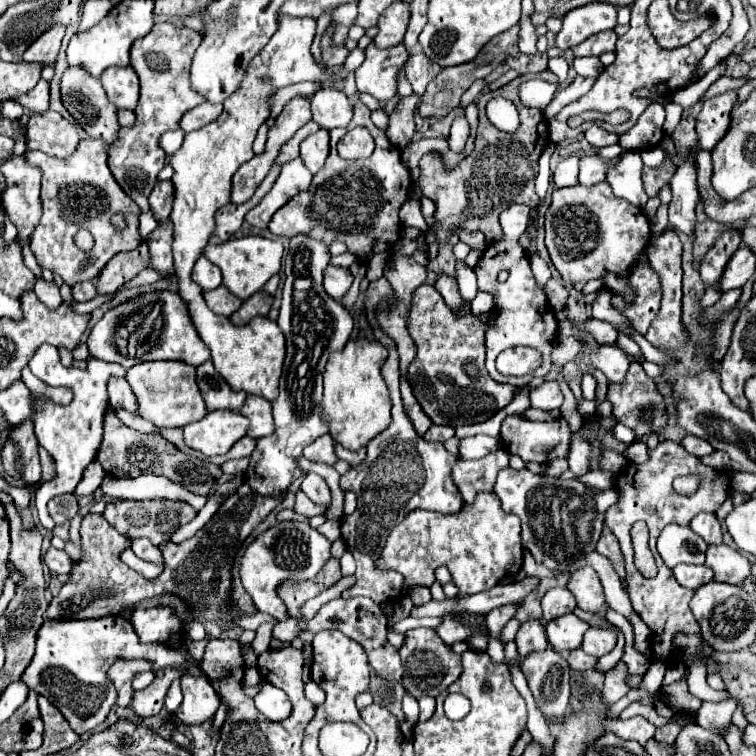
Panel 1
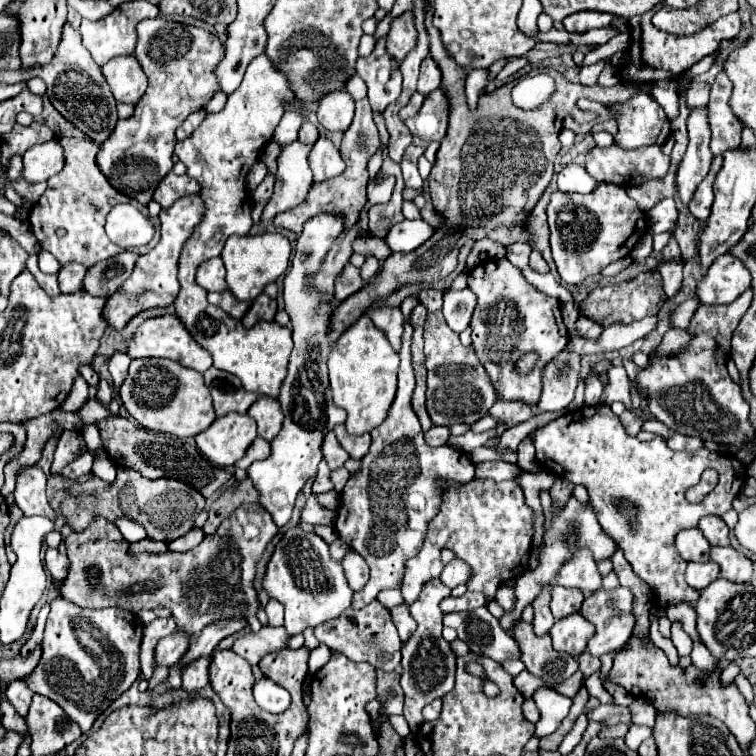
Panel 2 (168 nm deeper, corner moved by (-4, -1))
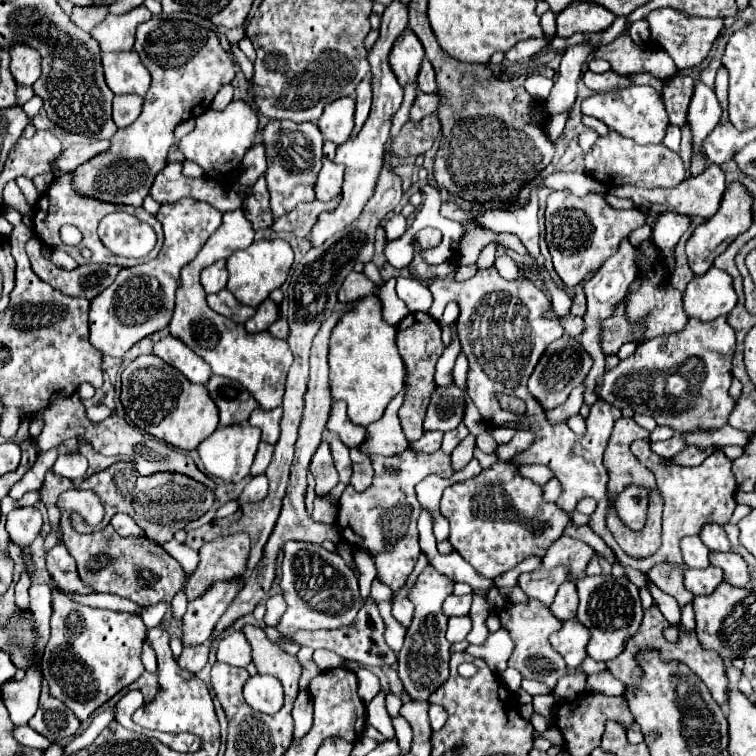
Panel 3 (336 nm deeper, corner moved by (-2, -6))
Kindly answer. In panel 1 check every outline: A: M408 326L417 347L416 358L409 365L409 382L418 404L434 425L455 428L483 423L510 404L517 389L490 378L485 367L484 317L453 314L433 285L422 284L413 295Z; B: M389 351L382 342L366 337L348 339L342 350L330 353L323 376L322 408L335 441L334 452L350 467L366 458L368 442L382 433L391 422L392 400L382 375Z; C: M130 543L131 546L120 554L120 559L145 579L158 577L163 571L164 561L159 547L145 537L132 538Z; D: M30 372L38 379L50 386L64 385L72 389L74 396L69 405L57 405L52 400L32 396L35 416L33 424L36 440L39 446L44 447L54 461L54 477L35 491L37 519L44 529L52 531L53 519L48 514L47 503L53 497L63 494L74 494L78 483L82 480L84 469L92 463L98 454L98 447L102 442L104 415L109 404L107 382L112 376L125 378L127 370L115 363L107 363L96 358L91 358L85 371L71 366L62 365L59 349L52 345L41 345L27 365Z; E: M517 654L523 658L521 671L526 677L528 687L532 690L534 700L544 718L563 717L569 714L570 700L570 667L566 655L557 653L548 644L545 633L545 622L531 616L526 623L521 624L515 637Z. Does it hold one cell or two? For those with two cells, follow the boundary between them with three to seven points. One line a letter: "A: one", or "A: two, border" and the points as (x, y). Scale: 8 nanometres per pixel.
A: one
B: two, border (335, 443), (339, 442), (350, 449), (366, 446)
C: two, border (131, 546), (131, 550), (137, 556), (161, 563)
D: one
E: two, border (548, 645), (546, 648), (532, 650), (523, 658)

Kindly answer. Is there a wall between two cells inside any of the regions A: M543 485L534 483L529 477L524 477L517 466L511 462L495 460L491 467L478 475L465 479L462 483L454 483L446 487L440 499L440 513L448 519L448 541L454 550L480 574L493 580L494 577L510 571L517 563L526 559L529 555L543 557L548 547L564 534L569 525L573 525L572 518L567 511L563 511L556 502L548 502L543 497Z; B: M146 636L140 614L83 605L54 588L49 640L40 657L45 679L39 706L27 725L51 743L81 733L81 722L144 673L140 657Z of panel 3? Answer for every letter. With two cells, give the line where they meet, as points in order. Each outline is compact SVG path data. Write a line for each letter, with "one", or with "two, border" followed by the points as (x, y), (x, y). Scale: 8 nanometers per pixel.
A: one
B: two, border (46, 679), (49, 692), (55, 698), (58, 698), (80, 722)

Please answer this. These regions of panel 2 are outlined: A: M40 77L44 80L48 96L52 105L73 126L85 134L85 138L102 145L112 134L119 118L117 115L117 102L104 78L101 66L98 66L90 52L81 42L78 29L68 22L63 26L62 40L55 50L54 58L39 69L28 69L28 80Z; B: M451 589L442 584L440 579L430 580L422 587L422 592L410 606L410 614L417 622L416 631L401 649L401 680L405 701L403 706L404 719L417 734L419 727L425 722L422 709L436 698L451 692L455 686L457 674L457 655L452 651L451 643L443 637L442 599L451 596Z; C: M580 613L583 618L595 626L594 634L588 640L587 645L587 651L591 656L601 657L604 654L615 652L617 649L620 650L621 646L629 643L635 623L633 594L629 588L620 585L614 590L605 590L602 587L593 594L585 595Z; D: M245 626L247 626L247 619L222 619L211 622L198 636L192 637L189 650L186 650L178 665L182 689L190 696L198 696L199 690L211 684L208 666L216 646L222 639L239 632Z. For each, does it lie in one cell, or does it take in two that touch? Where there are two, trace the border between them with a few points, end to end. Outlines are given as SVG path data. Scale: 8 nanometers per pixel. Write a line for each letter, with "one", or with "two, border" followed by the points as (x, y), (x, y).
A: one
B: one
C: one
D: two, border (210, 657), (197, 657), (180, 670)

